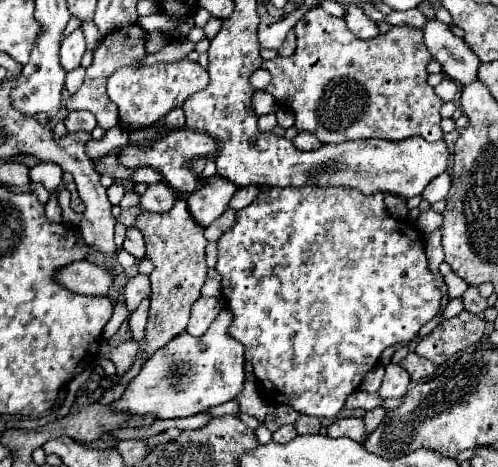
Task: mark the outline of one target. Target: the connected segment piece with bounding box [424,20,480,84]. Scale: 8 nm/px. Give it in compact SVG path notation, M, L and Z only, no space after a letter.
M428 20L424 26L424 42L430 54L442 64L442 70L450 80L466 84L476 78L476 70L480 66L478 56L464 42L464 38L450 32L448 24Z

